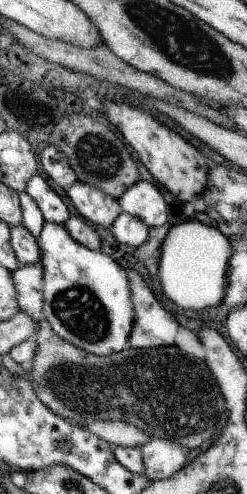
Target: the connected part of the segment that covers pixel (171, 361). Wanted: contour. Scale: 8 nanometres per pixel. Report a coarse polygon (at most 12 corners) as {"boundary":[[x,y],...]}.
{"boundary":[[43,318],[28,377],[76,425],[124,421],[184,449],[228,420],[176,346],[96,356]]}

